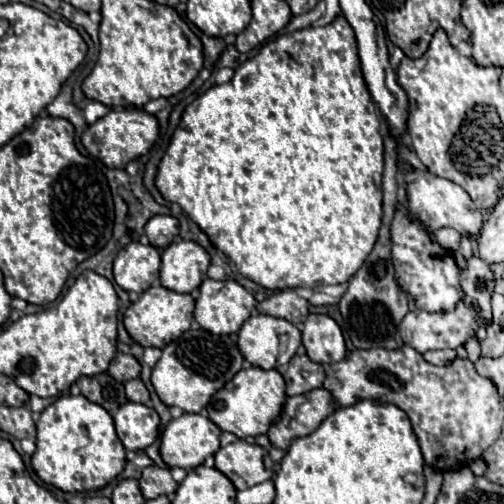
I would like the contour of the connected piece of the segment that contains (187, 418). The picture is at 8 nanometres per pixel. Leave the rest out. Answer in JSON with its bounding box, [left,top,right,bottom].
[161,414,221,470]

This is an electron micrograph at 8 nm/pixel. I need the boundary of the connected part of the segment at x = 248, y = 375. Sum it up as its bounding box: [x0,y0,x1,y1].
[207,366,287,438]

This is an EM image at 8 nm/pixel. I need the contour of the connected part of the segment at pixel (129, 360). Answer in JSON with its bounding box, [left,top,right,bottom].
[107,354,141,382]

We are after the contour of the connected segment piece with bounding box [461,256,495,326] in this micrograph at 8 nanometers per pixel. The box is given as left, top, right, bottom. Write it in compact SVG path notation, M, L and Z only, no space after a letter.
M473 256L469 260L467 270L461 272L461 286L465 288L467 298L479 306L479 320L483 320L485 326L489 326L491 324L491 296L493 296L493 286L495 286L493 270L489 268L489 264Z

